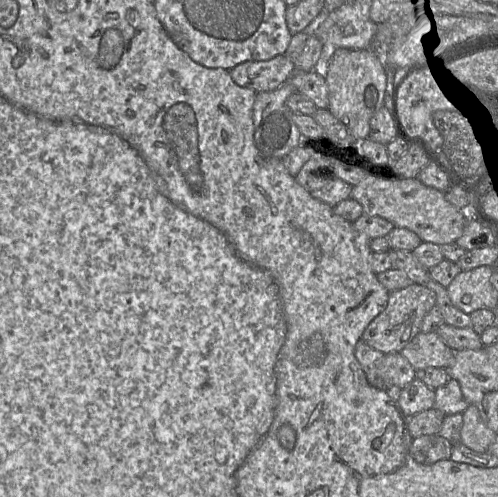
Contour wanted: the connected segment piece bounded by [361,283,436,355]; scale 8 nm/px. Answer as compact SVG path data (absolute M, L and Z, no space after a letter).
M412 283L389 293L386 308L376 316L362 334L363 341L382 353L400 353L421 332L425 315L436 305L436 294L424 285Z

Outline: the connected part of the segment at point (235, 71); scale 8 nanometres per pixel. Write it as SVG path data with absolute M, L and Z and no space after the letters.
M284 54L265 61L246 61L230 70L236 84L256 93L279 88L294 72L293 63Z

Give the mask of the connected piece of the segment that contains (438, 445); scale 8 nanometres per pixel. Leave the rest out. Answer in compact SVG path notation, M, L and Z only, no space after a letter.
M439 434L422 435L412 439L409 448L411 457L423 465L450 459L453 445Z

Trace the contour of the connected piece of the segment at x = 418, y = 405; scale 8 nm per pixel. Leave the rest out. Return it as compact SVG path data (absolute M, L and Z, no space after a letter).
M417 378L396 392L396 402L406 418L433 408L434 401L435 389Z

